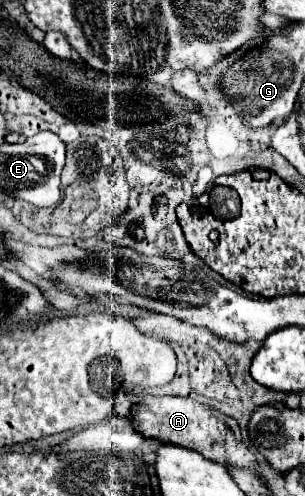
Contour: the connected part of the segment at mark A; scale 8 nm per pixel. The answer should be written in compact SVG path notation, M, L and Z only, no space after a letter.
M144 396L140 402L128 408L126 416L130 418L134 430L144 438L178 444L200 452L208 460L216 460L220 464L232 462L236 466L250 468L254 474L258 474L254 454L240 442L240 430L224 428L224 414L204 406L202 402L190 398L174 398L174 396Z

